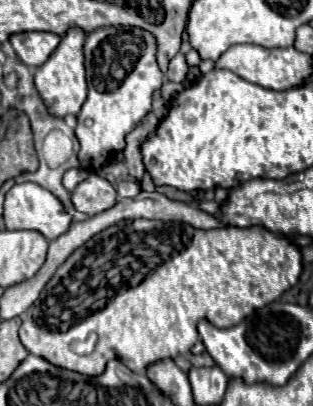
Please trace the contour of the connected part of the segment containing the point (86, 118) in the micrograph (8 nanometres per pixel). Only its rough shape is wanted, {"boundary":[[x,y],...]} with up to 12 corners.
{"boundary":[[97,29],[83,53],[81,167],[99,171],[163,85],[155,37]]}

